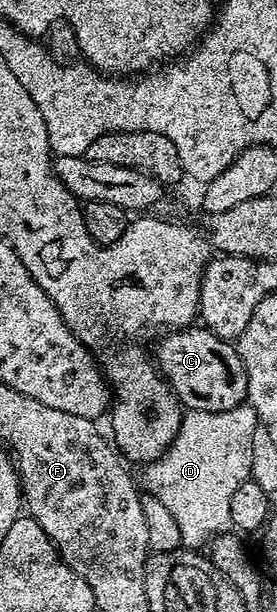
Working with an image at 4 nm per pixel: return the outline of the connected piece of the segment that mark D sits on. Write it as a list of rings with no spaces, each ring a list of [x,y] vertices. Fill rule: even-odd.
[[[250,404],[217,413],[188,411],[183,415],[181,428],[169,450],[144,465],[142,487],[148,495],[157,497],[175,518],[184,549],[202,549],[208,545],[209,539],[232,527],[229,503],[241,483],[250,479],[253,432],[257,424],[256,410]]]

